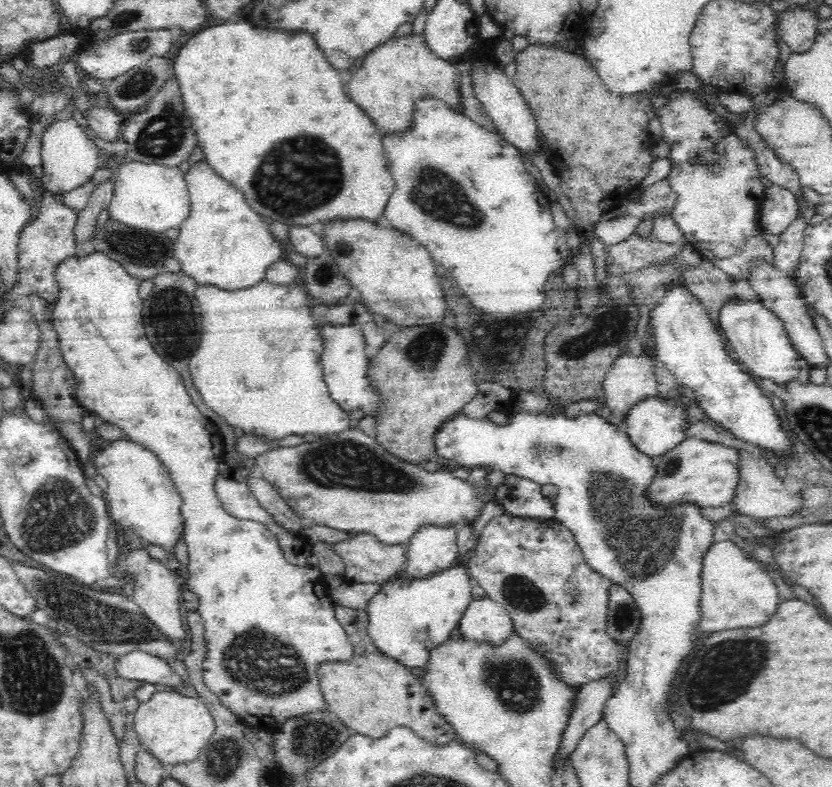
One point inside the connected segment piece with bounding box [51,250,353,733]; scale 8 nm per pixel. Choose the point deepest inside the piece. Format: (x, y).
(257, 607)

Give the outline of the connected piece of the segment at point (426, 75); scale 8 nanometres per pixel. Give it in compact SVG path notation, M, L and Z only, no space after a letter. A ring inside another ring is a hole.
M410 33L393 37L370 50L348 83L348 96L383 133L408 130L416 100L431 96L447 102L454 110L462 108L460 73L454 61L436 56L425 36Z

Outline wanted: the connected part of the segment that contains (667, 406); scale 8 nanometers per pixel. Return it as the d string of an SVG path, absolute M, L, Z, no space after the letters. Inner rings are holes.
M648 396L636 402L625 414L624 424L630 440L638 450L651 457L659 457L687 437L687 407L679 400Z

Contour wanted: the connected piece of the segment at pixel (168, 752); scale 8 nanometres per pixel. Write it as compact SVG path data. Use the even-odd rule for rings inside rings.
M156 691L148 702L139 703L135 714L135 733L143 749L162 765L189 764L198 759L200 752L215 731L215 720L202 697L183 696L180 691Z

